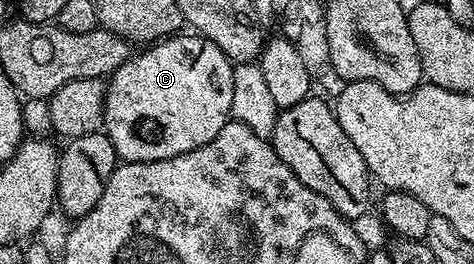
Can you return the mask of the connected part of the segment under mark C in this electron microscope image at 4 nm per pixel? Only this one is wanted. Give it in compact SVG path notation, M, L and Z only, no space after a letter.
M175 35L165 38L151 44L149 47L143 48L146 49L143 53L135 52L119 69L109 74L106 87L106 106L104 107L104 115L102 116L104 132L123 162L159 161L160 159L175 157L176 155L184 155L188 151L192 151L196 147L204 147L204 143L216 139L216 135L220 135L220 131L224 128L226 122L231 120L230 108L232 107L232 79L235 62L226 57L224 51L220 51L220 47L216 47L216 43L206 40L205 37L197 35L189 35L190 37L182 36Z

